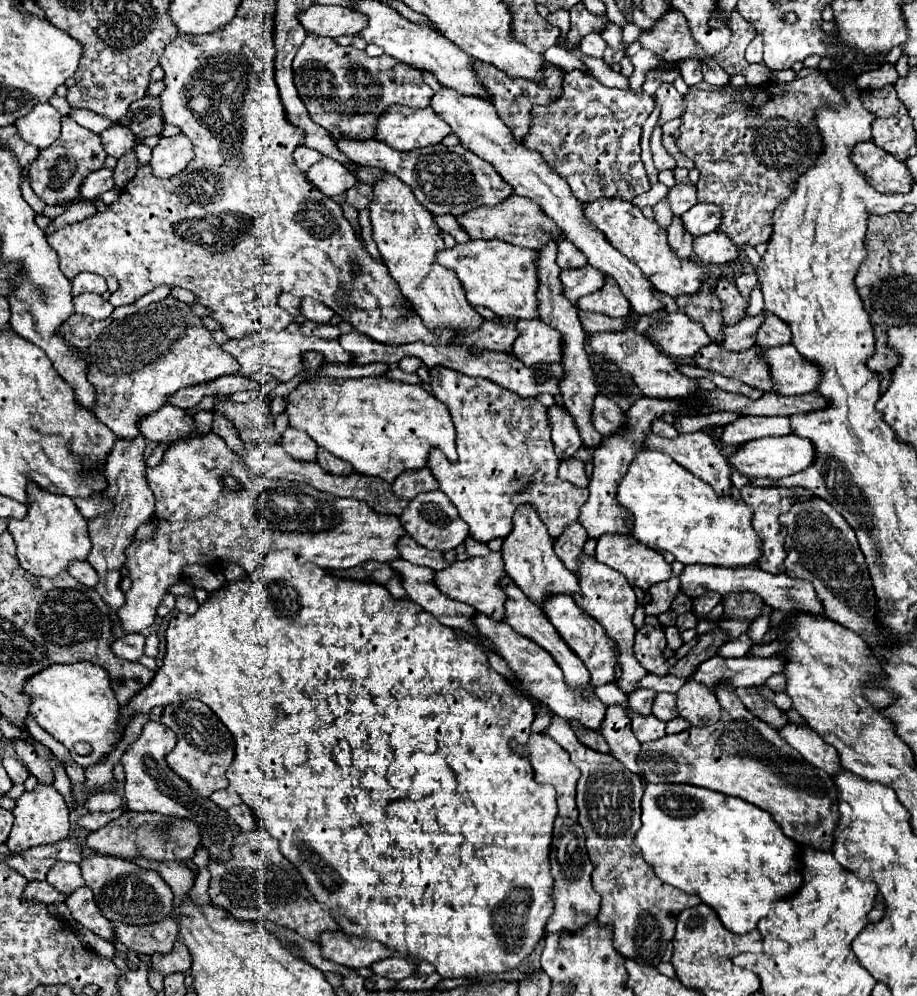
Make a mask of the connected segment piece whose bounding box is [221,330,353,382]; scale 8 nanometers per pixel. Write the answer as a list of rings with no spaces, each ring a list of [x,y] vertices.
[[[267,330],[265,334],[255,332],[245,338],[239,338],[239,340],[229,340],[221,348],[239,362],[239,366],[241,366],[239,372],[243,376],[253,376],[257,372],[263,372],[263,374],[273,376],[279,382],[287,382],[305,370],[305,364],[303,364],[305,352],[319,352],[323,356],[323,364],[331,364],[331,362],[333,364],[351,364],[351,360],[353,360],[353,356],[349,352],[345,352],[337,340],[323,340],[323,338],[315,338],[315,336],[309,338],[309,336],[303,336],[301,332],[287,332],[287,330],[283,330],[283,332]]]

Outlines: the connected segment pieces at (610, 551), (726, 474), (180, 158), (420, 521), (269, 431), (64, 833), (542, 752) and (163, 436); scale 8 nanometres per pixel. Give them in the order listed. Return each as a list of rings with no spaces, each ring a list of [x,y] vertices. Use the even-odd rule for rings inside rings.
[[[601,536],[601,540],[597,540],[595,558],[621,572],[631,588],[643,592],[673,576],[671,564],[667,564],[659,552],[647,548],[633,536]]]
[[[693,432],[693,434],[679,434],[677,438],[673,440],[667,440],[667,438],[661,438],[657,434],[647,434],[647,438],[643,440],[643,450],[657,450],[657,452],[665,452],[669,454],[673,460],[677,460],[679,466],[687,468],[691,474],[699,476],[701,480],[705,480],[707,484],[713,486],[713,490],[717,490],[717,494],[731,494],[731,470],[727,466],[727,460],[721,456],[717,444],[705,434],[705,432]]]
[[[177,134],[159,140],[159,144],[153,148],[151,168],[157,178],[169,180],[179,172],[183,172],[191,160],[193,160],[193,142],[185,134]]]
[[[439,490],[413,498],[409,502],[409,506],[405,508],[405,512],[399,516],[399,520],[405,526],[407,534],[417,544],[421,544],[429,550],[441,550],[441,552],[455,550],[469,536],[469,528],[465,528],[465,522],[457,516],[457,508],[453,508],[453,504],[449,504],[449,498]]]
[[[219,398],[213,412],[223,414],[237,430],[243,444],[279,444],[281,434],[273,428],[269,400],[251,400],[247,404]],[[265,422],[265,424],[261,424]]]
[[[37,784],[33,792],[25,792],[21,798],[17,798],[13,816],[15,816],[15,824],[7,840],[7,848],[11,854],[23,854],[25,850],[39,844],[55,844],[59,840],[65,840],[71,830],[69,810],[65,806],[63,796],[53,786],[45,786],[45,784]]]
[[[531,734],[525,746],[517,746],[517,752],[529,756],[539,784],[555,786],[559,816],[573,816],[573,820],[577,820],[575,788],[579,768],[569,760],[569,754],[547,734]]]
[[[163,404],[157,412],[139,418],[139,432],[155,444],[173,444],[181,438],[193,436],[193,418],[171,404]]]

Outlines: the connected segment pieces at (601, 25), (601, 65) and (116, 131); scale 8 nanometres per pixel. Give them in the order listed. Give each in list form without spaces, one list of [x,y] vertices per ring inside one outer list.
[[[583,2],[571,10],[571,30],[567,32],[567,42],[571,48],[579,46],[581,38],[589,32],[603,32],[607,26],[607,16],[591,14]]]
[[[583,56],[583,62],[585,66],[589,68],[589,72],[601,80],[601,84],[605,86],[611,86],[611,88],[621,88],[621,90],[629,90],[629,80],[619,74],[619,72],[613,72],[605,60],[599,60],[599,58],[591,58],[591,56]]]
[[[121,124],[109,126],[99,136],[101,136],[105,152],[109,156],[115,156],[115,158],[121,158],[125,154],[125,150],[129,150],[133,146],[133,140],[135,140],[133,132],[127,126],[121,126]]]

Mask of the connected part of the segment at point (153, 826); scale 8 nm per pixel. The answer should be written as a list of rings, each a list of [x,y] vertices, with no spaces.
[[[125,812],[111,824],[91,832],[87,838],[87,846],[119,858],[147,858],[147,860],[191,860],[195,850],[199,848],[199,828],[197,824],[189,824],[189,820],[173,820],[171,816],[161,816],[155,812],[139,814],[139,812]]]

